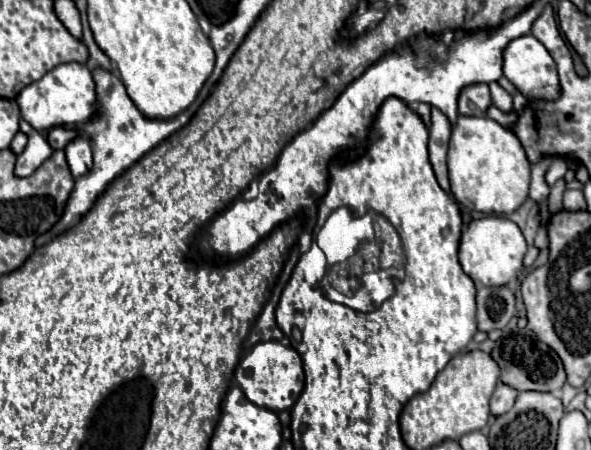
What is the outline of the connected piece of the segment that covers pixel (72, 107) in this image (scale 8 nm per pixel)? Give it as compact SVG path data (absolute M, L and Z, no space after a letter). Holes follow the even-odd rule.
M68 62L58 64L50 72L46 72L40 80L28 84L18 94L18 106L22 118L34 128L34 130L46 130L58 124L82 124L92 118L94 110L94 80L86 64ZM58 76L60 84L58 84Z

